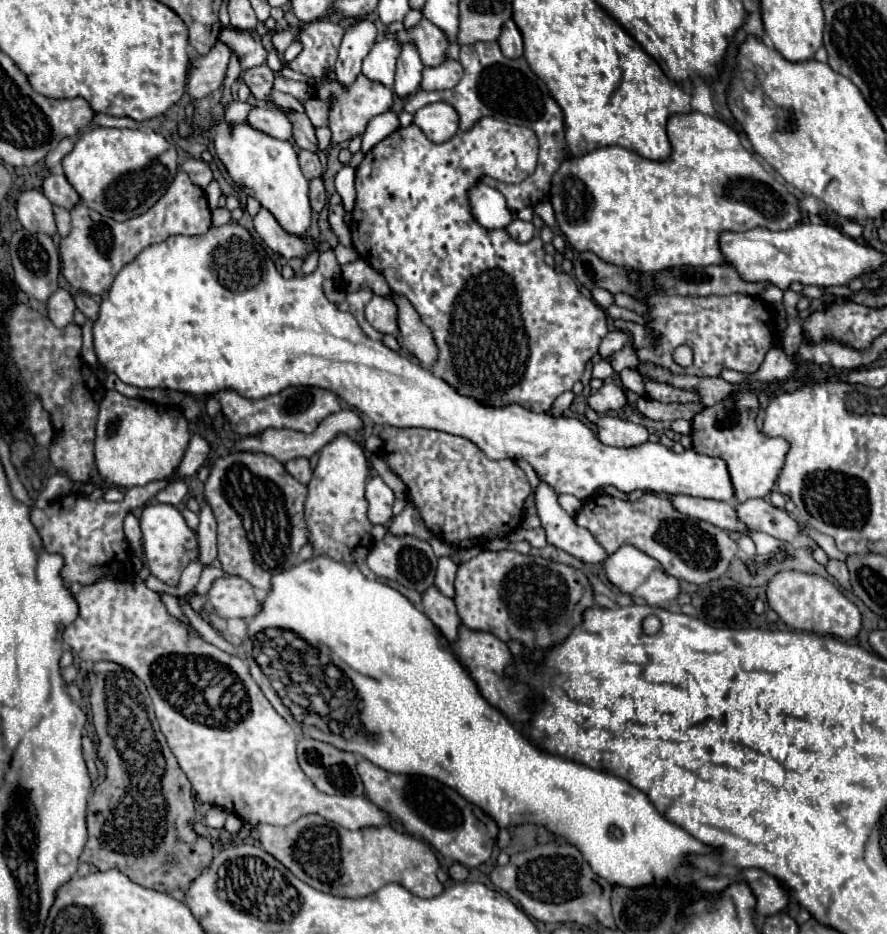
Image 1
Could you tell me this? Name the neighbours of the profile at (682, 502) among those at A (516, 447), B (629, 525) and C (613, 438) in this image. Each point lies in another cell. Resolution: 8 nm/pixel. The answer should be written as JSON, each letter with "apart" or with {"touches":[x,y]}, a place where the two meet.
{"A":{"touches":[703,497]},"B":{"touches":[696,518]},"C":"apart"}

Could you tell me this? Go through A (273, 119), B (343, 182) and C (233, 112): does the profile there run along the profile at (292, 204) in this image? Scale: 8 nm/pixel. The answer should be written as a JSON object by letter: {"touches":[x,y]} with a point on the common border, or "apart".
{"A":{"touches":[265,133]},"B":"apart","C":{"touches":[225,121]}}

